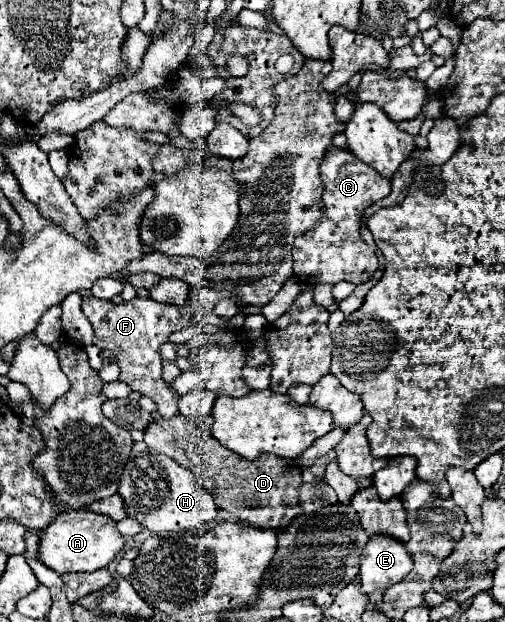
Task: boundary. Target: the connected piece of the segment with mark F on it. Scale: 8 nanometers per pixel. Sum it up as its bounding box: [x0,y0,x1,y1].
[83,287,235,418]

